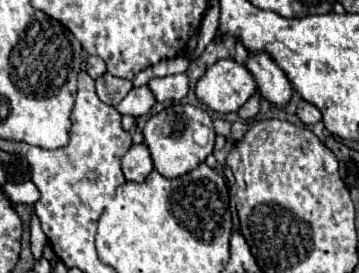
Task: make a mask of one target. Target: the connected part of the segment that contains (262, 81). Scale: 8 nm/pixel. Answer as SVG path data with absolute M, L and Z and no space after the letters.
M250 54L246 68L256 78L260 94L274 106L282 108L292 98L292 84L284 76L284 72L274 64L268 54Z

